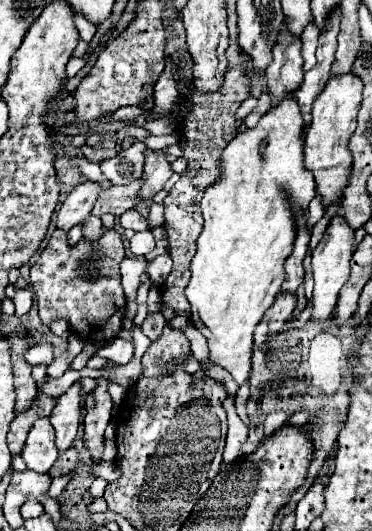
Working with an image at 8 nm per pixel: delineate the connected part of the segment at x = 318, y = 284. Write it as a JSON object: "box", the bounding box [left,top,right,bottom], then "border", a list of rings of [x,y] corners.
{"box":[311,216,355,322],"border":[[[333,216],[329,228],[323,234],[323,240],[313,250],[311,266],[313,266],[313,298],[311,298],[311,322],[325,322],[333,316],[333,310],[337,306],[339,290],[349,278],[349,262],[351,262],[351,248],[353,248],[355,232],[347,226],[347,222],[341,216]]]}

